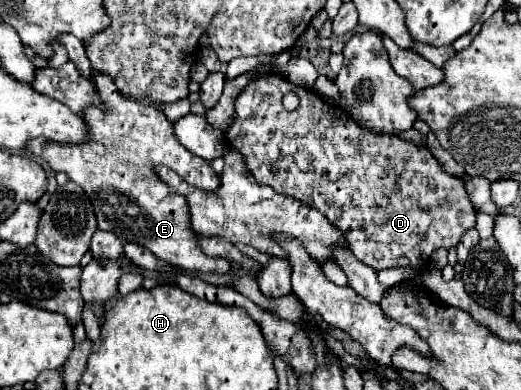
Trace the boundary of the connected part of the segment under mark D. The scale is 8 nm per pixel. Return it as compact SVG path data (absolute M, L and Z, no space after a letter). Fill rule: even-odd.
M256 73L250 79L250 83L242 89L242 93L236 99L236 119L230 125L230 129L224 133L224 139L226 139L226 143L230 147L234 147L234 149L238 149L242 153L242 157L244 157L244 161L246 161L252 177L260 185L268 185L276 193L282 193L282 195L288 195L288 197L296 197L298 201L302 201L302 203L306 203L306 205L310 205L314 209L322 209L322 213L326 213L326 217L330 217L330 221L334 221L334 225L342 229L352 255L358 261L370 265L374 271L380 271L380 269L386 269L386 267L406 267L406 265L416 267L416 269L424 269L428 265L430 255L432 255L434 249L438 249L438 247L444 247L444 249L456 247L460 243L460 237L464 235L464 231L476 227L476 209L470 203L470 197L468 197L468 193L464 189L464 181L458 179L458 177L448 175L442 169L442 165L432 157L432 153L428 151L428 147L416 147L414 143L404 141L404 139L400 139L396 135L394 137L382 137L378 133L370 133L368 129L362 129L342 107L328 105L314 91L290 83L280 73ZM290 91L300 97L300 107L296 111L286 111L282 107L282 97L286 93L290 93Z

